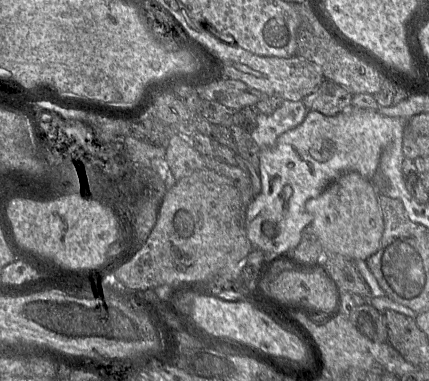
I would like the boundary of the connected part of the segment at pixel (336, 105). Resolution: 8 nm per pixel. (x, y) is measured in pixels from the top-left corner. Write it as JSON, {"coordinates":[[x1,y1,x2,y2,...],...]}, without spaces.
{"coordinates":[[332,80,323,82,302,101,308,110,318,111,326,116,334,116,348,110,353,94]]}

